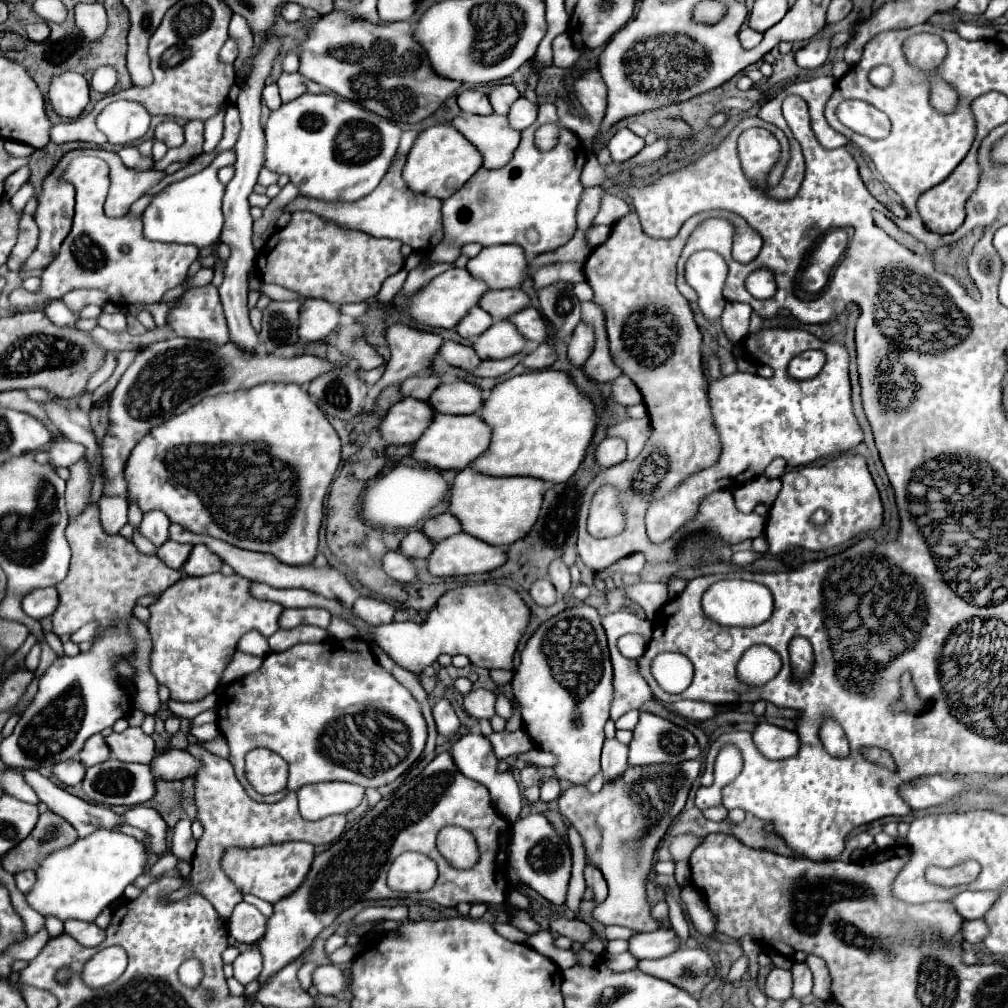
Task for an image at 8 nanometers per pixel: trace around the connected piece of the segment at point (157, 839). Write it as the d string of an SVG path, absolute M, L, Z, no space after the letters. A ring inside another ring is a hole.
M136 805L124 813L124 819L128 825L138 827L150 835L152 853L156 853L156 855L164 853L164 839L166 839L168 825L164 823L164 819L160 819L158 811L154 811L152 807L146 807L146 805Z

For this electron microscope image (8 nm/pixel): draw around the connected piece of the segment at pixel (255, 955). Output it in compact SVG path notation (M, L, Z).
M258 949L242 951L234 961L234 979L238 979L242 985L248 985L250 981L258 979L262 971L262 955Z

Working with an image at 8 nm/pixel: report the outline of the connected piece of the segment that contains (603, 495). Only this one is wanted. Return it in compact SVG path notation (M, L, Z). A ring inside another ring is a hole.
M602 487L592 501L588 531L594 537L618 535L624 529L624 513L618 503L618 495L614 487Z

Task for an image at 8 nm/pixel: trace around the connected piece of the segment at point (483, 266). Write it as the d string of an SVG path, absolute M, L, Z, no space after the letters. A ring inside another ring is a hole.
M492 245L470 259L466 269L484 279L490 289L514 289L524 283L528 261L518 245Z

